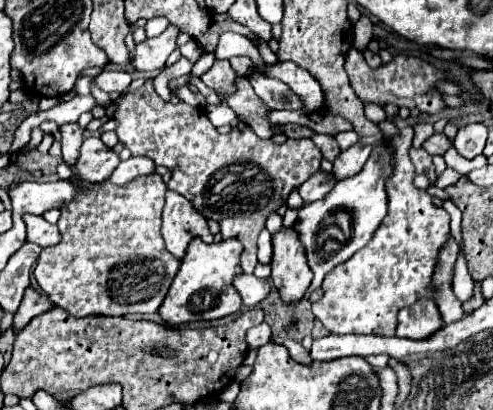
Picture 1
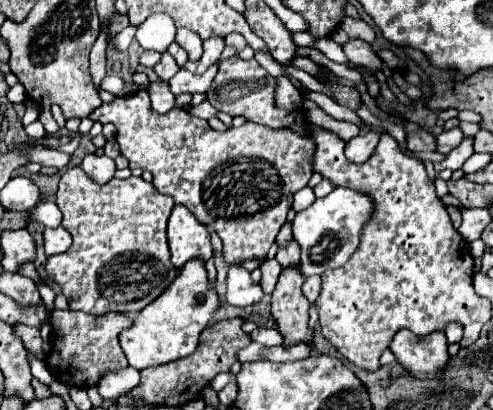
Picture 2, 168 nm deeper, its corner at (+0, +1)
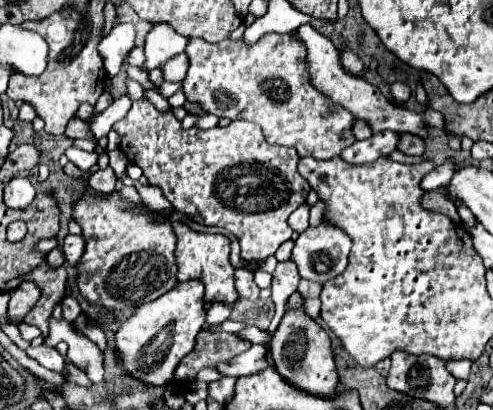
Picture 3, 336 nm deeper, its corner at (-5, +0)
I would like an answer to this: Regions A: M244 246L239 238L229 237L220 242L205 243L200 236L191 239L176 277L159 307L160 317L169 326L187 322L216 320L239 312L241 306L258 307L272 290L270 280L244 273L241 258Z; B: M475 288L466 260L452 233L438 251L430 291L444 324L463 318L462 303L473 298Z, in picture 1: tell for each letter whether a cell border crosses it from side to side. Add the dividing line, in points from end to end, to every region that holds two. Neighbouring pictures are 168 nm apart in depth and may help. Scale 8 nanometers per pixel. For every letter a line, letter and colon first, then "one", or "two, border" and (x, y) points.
A: two, border (244, 273), (240, 273), (233, 281), (233, 285), (244, 304)
B: two, border (460, 252), (453, 266), (451, 283), (454, 295), (462, 302)

